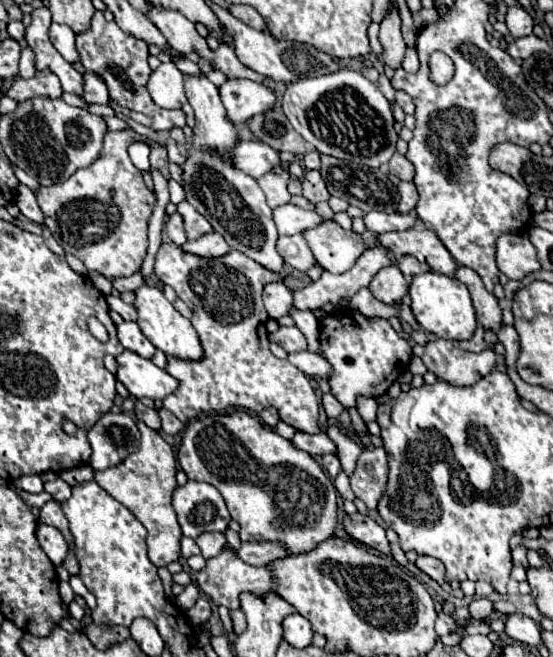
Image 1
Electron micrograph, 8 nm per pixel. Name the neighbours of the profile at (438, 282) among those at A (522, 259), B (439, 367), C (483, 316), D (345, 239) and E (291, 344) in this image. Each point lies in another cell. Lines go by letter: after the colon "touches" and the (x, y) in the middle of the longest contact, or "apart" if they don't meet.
A: apart
B: touches (444, 338)
C: touches (470, 297)
D: apart
E: apart

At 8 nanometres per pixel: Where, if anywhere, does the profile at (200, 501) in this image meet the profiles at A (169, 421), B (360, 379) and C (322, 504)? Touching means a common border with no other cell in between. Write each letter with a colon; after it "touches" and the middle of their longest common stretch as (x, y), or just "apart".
A: apart
B: apart
C: touches (218, 492)

